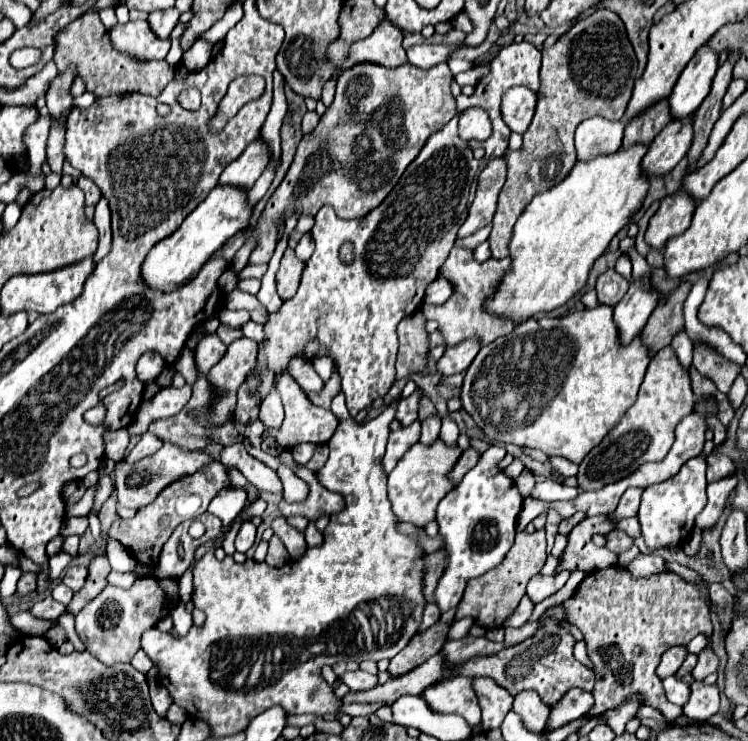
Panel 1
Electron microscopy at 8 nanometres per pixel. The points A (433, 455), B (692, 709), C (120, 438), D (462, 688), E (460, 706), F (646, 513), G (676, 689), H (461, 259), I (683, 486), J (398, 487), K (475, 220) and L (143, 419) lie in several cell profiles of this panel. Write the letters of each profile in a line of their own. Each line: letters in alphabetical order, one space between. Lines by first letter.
A J
B
C
D E
F I
G
H
K
L

